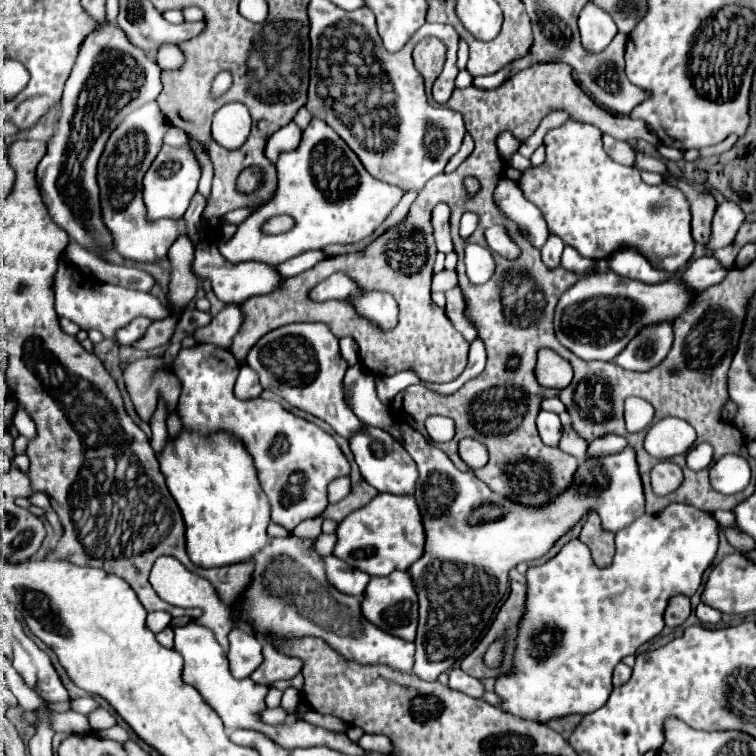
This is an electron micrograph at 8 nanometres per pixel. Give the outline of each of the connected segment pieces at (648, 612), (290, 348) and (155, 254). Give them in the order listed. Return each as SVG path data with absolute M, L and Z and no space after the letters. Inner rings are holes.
M669 504L661 514L643 514L631 526L617 532L615 558L607 568L597 568L591 560L587 546L579 540L569 540L557 556L541 566L531 566L525 572L527 600L525 614L517 628L517 646L513 654L513 668L509 674L495 678L495 694L501 698L501 710L513 716L549 722L571 714L591 714L605 706L613 686L613 668L629 654L635 654L639 646L649 642L661 632L661 614L667 602L677 596L693 596L701 586L703 572L711 566L719 546L719 526L709 512L703 512L689 504ZM539 630L559 630L557 648L551 648L549 656L535 660L531 656L533 636Z
M321 322L287 324L265 334L247 354L247 366L259 374L263 388L277 392L291 406L327 422L339 436L351 438L363 422L351 412L343 396L343 376L349 364L339 352L339 338Z
M155 102L137 108L115 132L111 132L103 156L99 158L97 166L97 182L99 182L99 204L103 224L111 232L115 240L115 252L127 260L137 262L159 262L167 256L169 246L182 234L187 233L184 219L160 219L157 222L147 222L145 218L145 204L141 200L141 180L155 160L157 152L163 146L163 136L167 132L167 120L159 112Z

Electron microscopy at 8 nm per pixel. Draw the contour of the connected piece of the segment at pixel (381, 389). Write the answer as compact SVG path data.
M411 370L393 374L393 376L381 376L381 378L377 378L377 396L383 404L389 404L395 394L399 394L407 386L418 382L419 380L415 382L415 372L411 372Z

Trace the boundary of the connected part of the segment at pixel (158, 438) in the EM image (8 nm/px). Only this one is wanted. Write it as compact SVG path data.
M159 400L157 410L155 411L155 414L153 414L153 418L151 418L150 422L152 431L150 444L157 456L163 452L163 448L165 448L165 444L167 444L167 417L166 404L163 400Z

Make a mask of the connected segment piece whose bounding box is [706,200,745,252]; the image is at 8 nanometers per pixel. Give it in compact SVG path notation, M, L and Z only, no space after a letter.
M725 200L723 204L719 204L712 221L711 238L706 247L714 252L723 246L729 246L739 226L743 224L743 220L745 220L745 214L735 202Z

